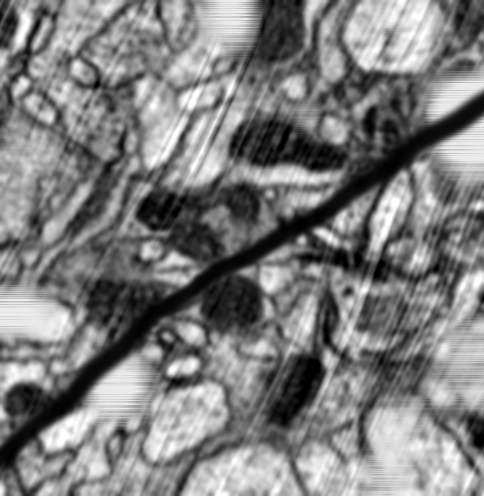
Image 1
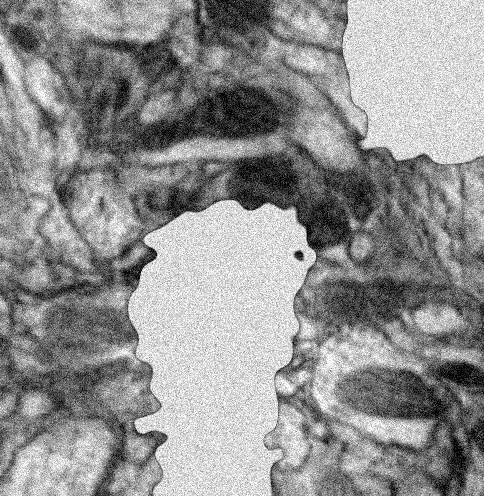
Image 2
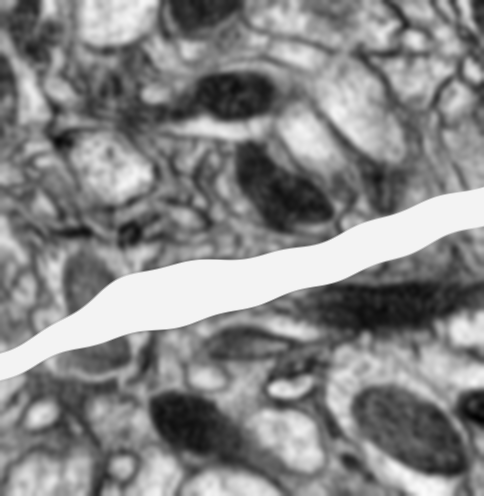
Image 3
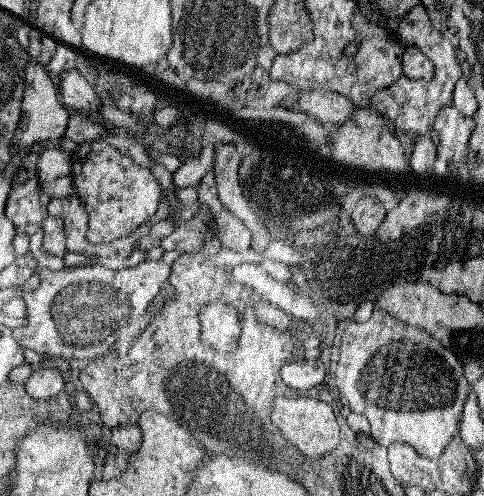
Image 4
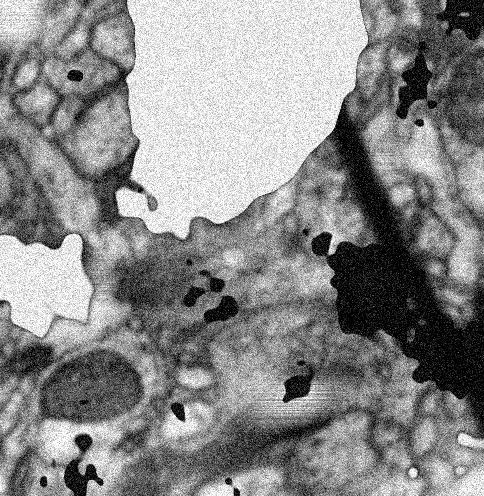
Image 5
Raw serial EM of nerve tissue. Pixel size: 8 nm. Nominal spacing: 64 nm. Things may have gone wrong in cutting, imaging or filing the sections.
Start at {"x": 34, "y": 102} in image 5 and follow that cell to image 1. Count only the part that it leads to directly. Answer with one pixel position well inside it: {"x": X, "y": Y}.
{"x": 37, "y": 106}

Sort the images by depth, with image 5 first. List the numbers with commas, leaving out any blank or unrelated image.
5, 4, 3, 2, 1

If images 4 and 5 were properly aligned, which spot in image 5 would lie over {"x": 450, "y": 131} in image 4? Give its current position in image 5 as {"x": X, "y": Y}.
{"x": 39, "y": 100}

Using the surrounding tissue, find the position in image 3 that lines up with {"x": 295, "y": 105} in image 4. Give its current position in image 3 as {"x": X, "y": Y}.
{"x": 278, "y": 56}

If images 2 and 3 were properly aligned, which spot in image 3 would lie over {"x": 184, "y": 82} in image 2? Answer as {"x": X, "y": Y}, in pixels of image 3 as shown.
{"x": 161, "y": 73}

